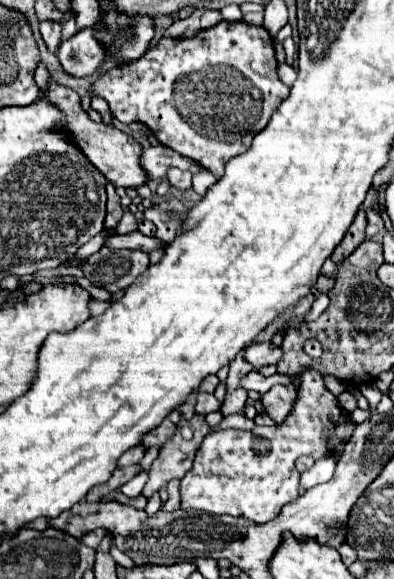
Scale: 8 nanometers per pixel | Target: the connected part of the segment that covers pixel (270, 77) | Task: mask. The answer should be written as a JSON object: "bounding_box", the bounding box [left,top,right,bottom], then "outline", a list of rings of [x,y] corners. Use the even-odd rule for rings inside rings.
{"bounding_box":[94,20,290,178],"outline":[[[222,20],[212,28],[200,30],[192,38],[160,38],[160,42],[138,58],[138,62],[114,66],[102,74],[94,84],[94,94],[108,102],[112,114],[120,122],[130,124],[142,120],[164,146],[196,160],[216,178],[222,178],[226,162],[250,148],[252,138],[268,124],[272,112],[290,92],[278,78],[276,68],[274,40],[262,26]],[[198,86],[208,86],[214,92],[198,92]]]}

